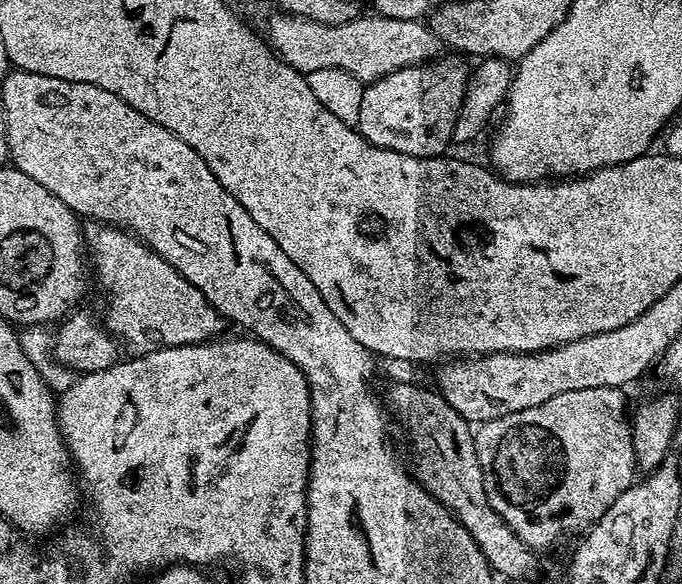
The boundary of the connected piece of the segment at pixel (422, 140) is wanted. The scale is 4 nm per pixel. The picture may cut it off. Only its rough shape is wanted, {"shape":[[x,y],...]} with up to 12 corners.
{"shape":[[441,55],[365,83],[374,146],[442,156],[469,65]]}

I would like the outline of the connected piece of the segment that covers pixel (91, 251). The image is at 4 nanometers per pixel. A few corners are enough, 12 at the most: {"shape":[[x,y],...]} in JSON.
{"shape":[[131,232],[86,252],[129,353],[202,344],[226,321]]}

